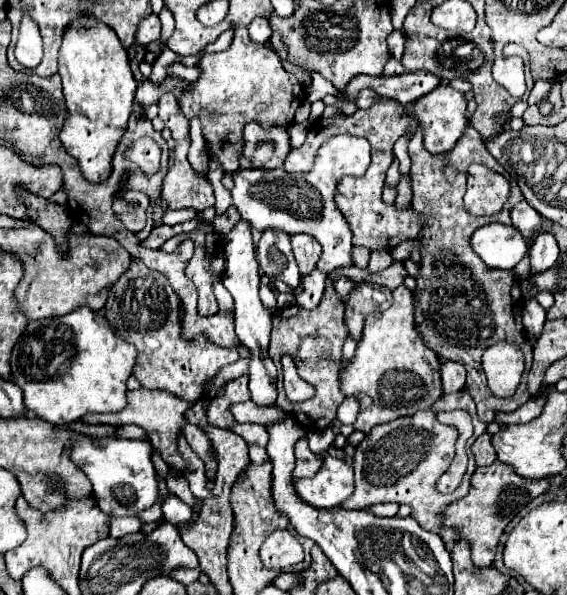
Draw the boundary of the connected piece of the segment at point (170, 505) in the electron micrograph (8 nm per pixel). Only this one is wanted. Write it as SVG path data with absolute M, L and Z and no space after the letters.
M169 493L163 501L161 501L161 511L165 515L165 521L173 523L173 525L179 525L187 519L191 519L191 507L185 505L177 495Z

